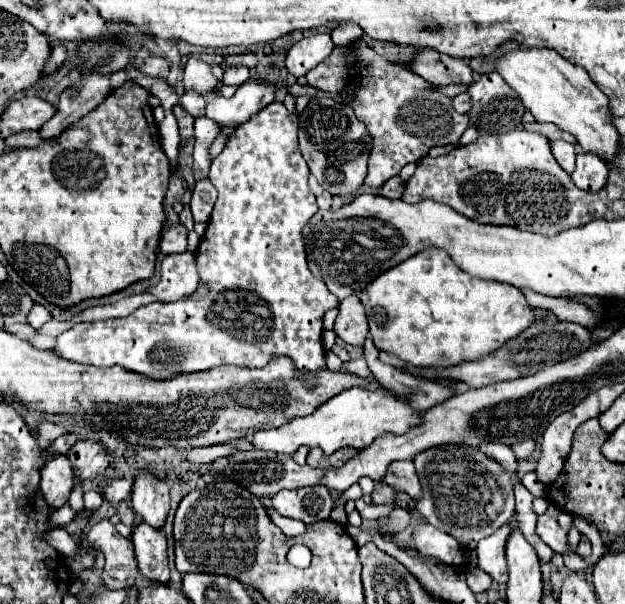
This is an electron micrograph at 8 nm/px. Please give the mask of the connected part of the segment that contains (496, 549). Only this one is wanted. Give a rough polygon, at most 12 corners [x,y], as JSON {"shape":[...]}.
{"shape":[[510,526],[482,538],[478,568],[498,584],[508,580],[504,546]]}

